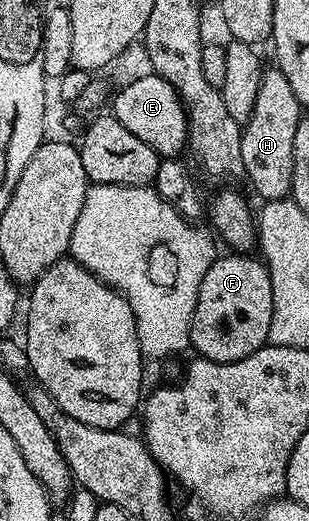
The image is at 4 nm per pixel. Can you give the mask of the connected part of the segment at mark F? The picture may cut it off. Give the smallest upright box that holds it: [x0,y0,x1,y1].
[190,251,272,363]

